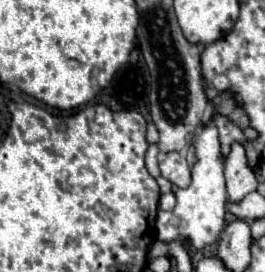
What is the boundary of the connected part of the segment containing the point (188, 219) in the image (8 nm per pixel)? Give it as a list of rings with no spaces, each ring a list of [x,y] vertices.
[[[201,125],[197,133],[193,135],[193,147],[195,147],[195,165],[193,165],[193,179],[191,185],[185,189],[177,189],[177,205],[173,211],[159,211],[157,215],[157,239],[169,241],[177,239],[183,243],[189,243],[197,249],[203,249],[205,245],[211,245],[217,241],[219,233],[225,227],[225,201],[227,201],[227,189],[223,179],[223,157],[221,157],[221,145],[219,145],[219,133],[213,125]]]

